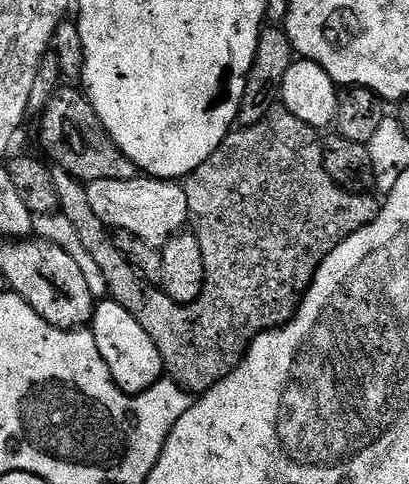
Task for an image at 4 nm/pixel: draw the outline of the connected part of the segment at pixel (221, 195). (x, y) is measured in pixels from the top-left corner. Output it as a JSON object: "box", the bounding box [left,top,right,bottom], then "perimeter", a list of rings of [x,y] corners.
{"box":[52,108,381,395],"perimeter":[[[274,108],[269,111],[266,118],[259,120],[259,124],[241,126],[230,130],[229,134],[219,144],[219,148],[215,148],[215,152],[211,152],[211,156],[207,156],[207,160],[203,160],[203,164],[199,164],[199,168],[195,168],[189,173],[188,178],[184,179],[183,185],[187,192],[187,212],[189,213],[188,225],[191,227],[191,233],[199,240],[199,252],[203,252],[203,264],[205,265],[203,292],[193,302],[184,304],[171,300],[171,296],[167,296],[164,290],[156,285],[143,284],[141,275],[134,270],[133,265],[113,247],[110,231],[105,223],[99,220],[99,216],[95,216],[91,203],[87,200],[85,186],[78,182],[76,178],[72,178],[66,170],[57,168],[52,171],[59,213],[67,216],[67,220],[71,220],[71,225],[75,227],[75,232],[79,236],[79,241],[83,243],[83,248],[87,248],[88,254],[95,259],[97,267],[103,271],[103,280],[107,280],[109,298],[119,303],[123,308],[127,308],[127,312],[131,312],[131,316],[135,316],[135,320],[139,320],[143,332],[147,332],[147,336],[151,336],[151,340],[155,340],[155,344],[159,348],[159,356],[165,365],[165,374],[172,381],[178,382],[184,390],[188,390],[194,395],[204,394],[212,386],[219,384],[221,378],[226,378],[245,357],[250,342],[260,336],[264,330],[274,330],[276,326],[283,326],[286,322],[290,322],[295,311],[301,306],[301,299],[308,292],[309,285],[313,283],[313,278],[321,267],[323,259],[339,243],[350,238],[355,232],[367,228],[367,224],[371,224],[379,216],[381,202],[372,193],[353,193],[345,190],[327,174],[324,167],[323,138],[322,135],[317,134],[320,134],[318,127],[309,126],[303,120],[299,120],[299,116],[295,116],[290,110]]]}

